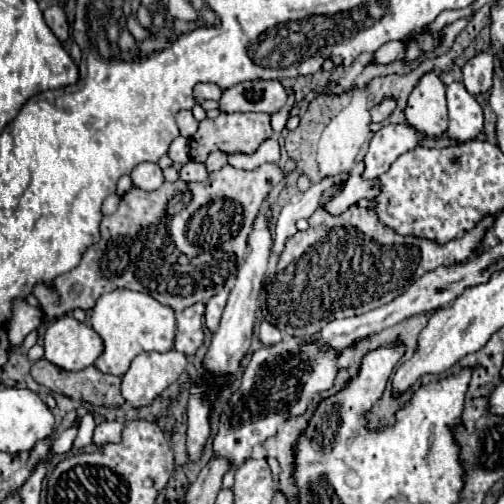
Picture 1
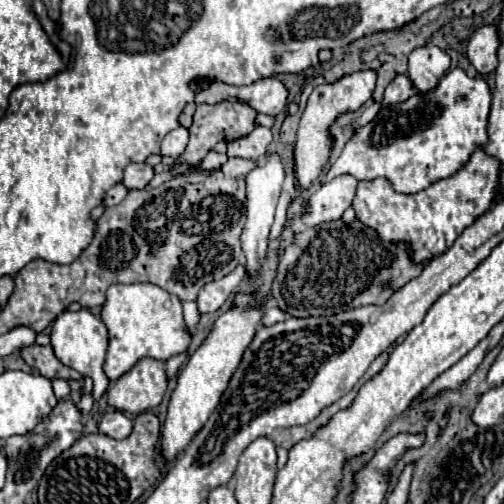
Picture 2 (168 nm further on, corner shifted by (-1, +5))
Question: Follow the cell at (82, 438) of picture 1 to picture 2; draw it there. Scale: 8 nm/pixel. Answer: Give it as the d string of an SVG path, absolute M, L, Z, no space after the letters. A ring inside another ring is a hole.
M80 309L78 313L64 311L52 323L50 345L54 347L54 355L56 355L58 361L62 361L64 365L76 369L84 377L92 377L92 381L94 381L92 399L100 401L100 397L104 395L104 391L106 391L106 387L110 383L108 377L102 371L102 365L106 361L106 351L108 351L108 331L106 331L104 323L98 317L94 317L88 309Z

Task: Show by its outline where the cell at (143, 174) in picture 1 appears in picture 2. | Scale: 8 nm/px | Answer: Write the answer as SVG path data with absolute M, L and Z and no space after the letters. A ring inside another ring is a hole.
M130 163L124 171L124 185L128 189L144 189L154 177L154 167L148 163Z

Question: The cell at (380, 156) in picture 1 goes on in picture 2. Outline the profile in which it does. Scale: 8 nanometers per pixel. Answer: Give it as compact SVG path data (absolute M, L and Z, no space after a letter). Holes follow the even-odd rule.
M452 69L446 73L438 87L426 95L412 95L408 101L386 107L380 111L376 119L372 119L366 127L362 127L344 147L342 155L336 159L336 163L330 167L326 173L324 181L332 181L340 175L352 175L358 181L362 179L376 179L376 177L386 177L390 179L392 187L398 193L416 193L426 189L438 179L450 177L456 173L460 167L468 163L470 153L478 145L488 143L486 135L486 123L488 123L488 113L490 113L490 87L482 77L468 77L462 69Z

